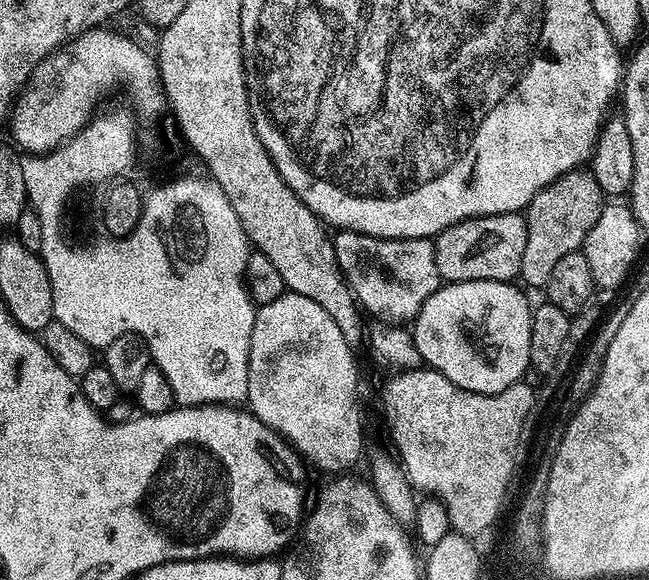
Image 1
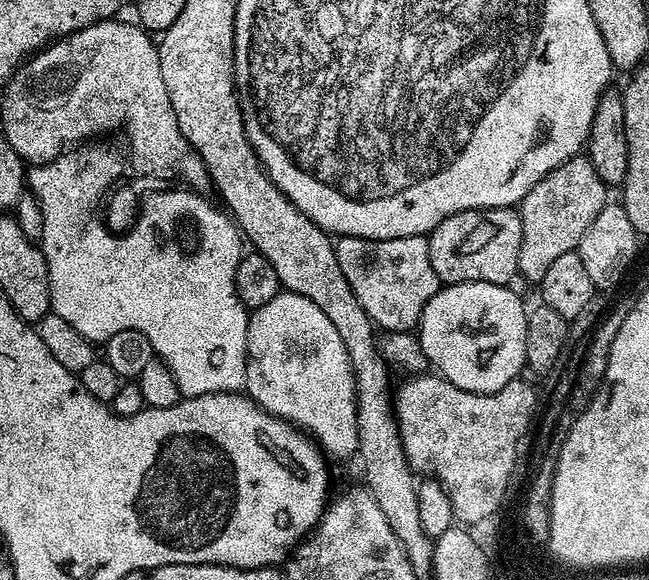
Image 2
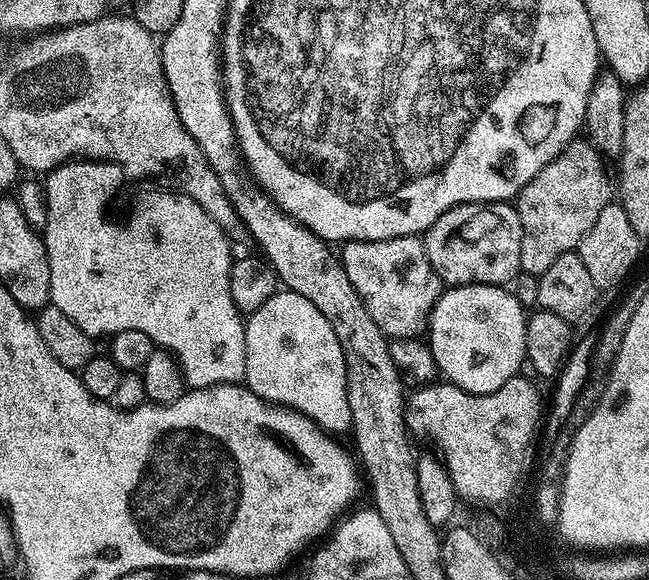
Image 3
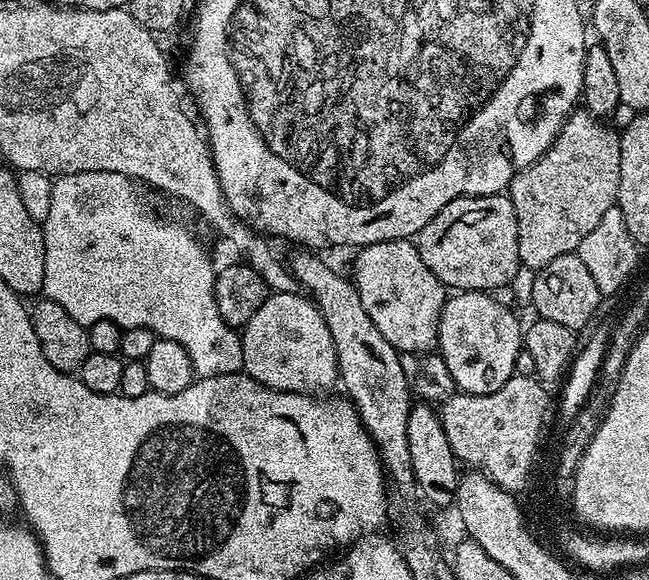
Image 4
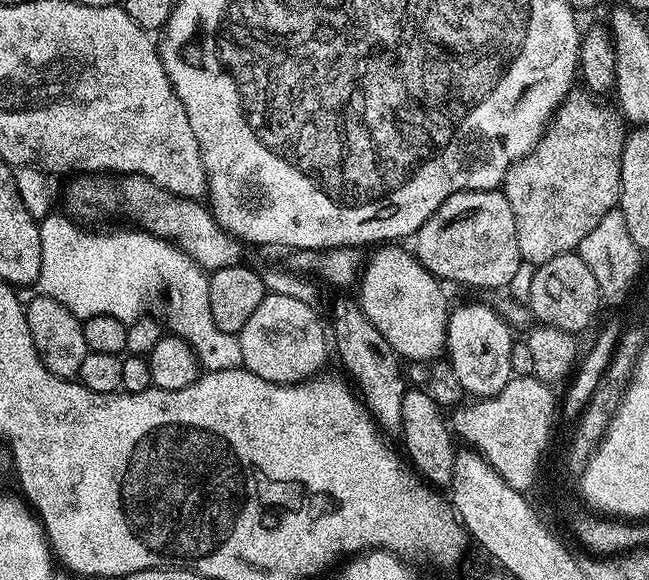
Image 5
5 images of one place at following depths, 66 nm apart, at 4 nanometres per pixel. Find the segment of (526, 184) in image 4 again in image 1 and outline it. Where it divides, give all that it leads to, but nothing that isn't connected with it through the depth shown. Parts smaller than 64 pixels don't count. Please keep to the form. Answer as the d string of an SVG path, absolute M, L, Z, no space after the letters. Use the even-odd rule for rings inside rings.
M588 170L568 172L534 194L526 209L528 241L526 250L522 253L519 279L525 280L532 288L547 289L556 263L564 255L583 249L586 234L590 234L590 226L598 222L598 214L602 214L605 203L603 190Z

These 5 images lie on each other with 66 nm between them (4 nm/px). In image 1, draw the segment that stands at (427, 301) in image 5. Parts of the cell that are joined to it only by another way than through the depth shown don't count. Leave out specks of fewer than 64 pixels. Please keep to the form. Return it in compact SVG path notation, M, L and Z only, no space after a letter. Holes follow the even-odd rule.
M347 230L337 231L335 235L331 242L340 273L352 289L355 303L376 319L373 321L388 326L407 325L416 319L423 303L441 288L436 246L431 239L383 240Z

